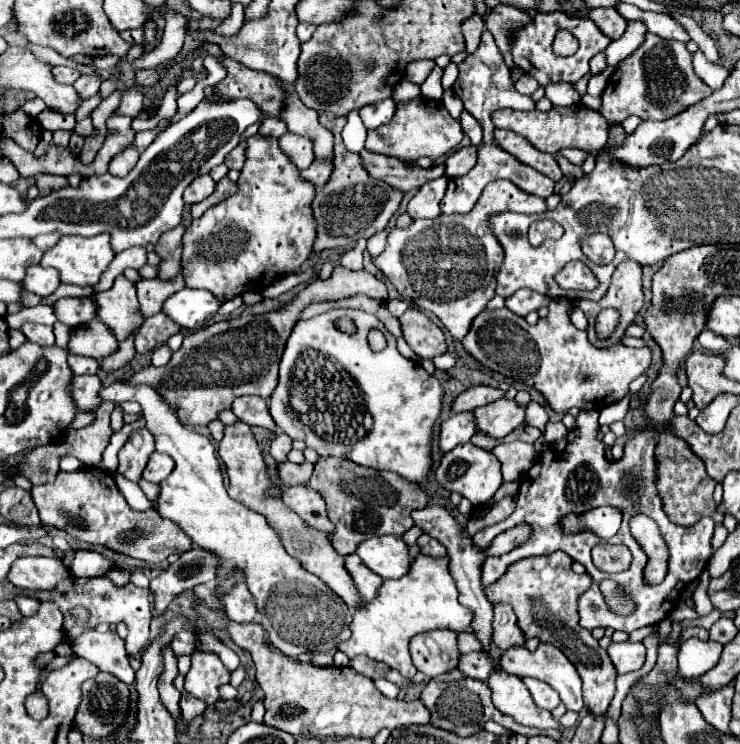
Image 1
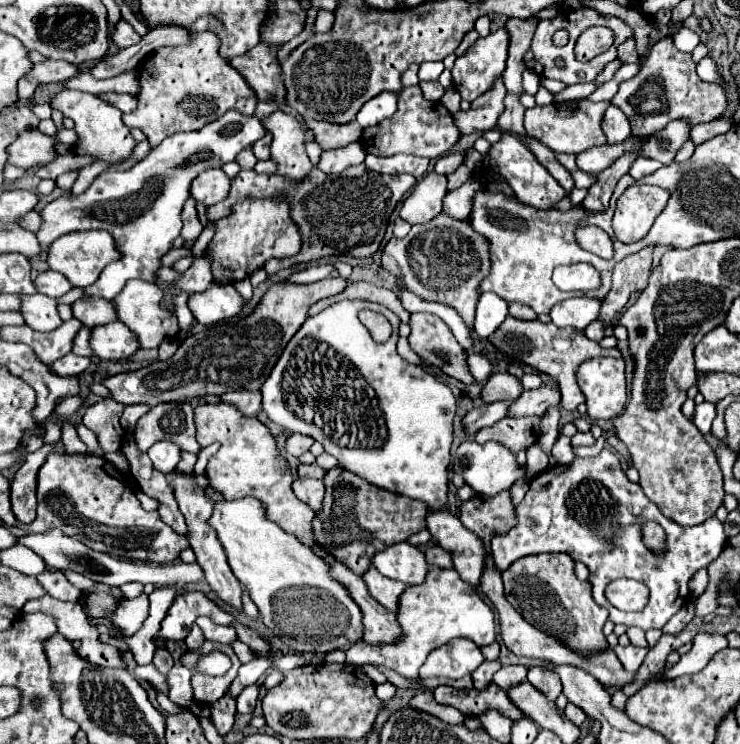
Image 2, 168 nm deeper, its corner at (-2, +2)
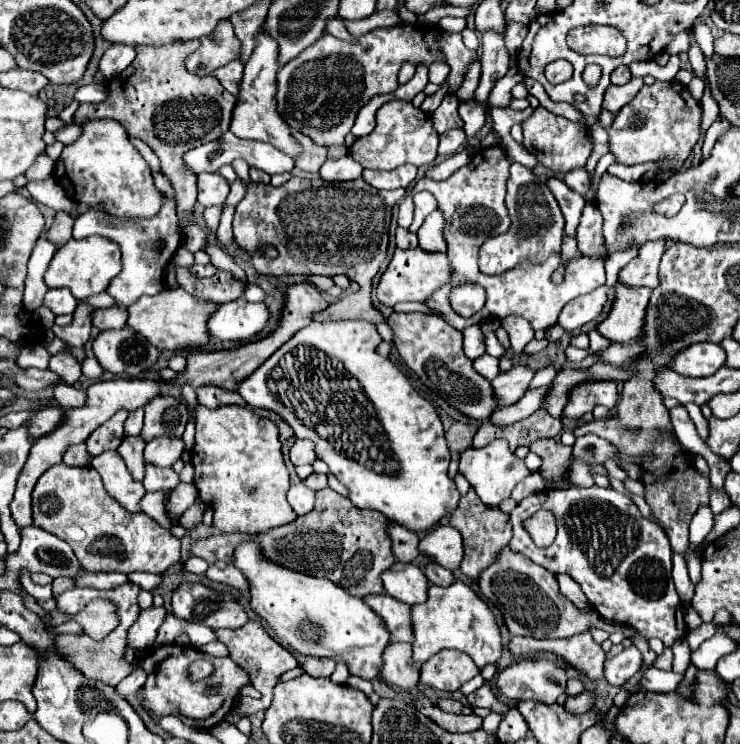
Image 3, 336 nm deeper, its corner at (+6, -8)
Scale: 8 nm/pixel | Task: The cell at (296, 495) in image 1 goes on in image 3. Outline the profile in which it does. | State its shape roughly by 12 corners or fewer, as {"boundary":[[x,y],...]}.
{"boundary":[[303,483],[291,485],[287,501],[297,515],[315,505],[315,493]]}

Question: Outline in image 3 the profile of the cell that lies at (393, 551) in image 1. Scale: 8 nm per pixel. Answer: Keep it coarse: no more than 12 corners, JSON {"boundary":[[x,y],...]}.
{"boundary":[[397,561],[381,573],[385,593],[407,605],[427,599],[427,577]]}

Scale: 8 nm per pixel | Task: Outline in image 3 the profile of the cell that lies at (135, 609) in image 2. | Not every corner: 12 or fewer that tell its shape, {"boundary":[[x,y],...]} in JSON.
{"boundary":[[141,609],[129,627],[129,645],[151,647],[167,611]]}

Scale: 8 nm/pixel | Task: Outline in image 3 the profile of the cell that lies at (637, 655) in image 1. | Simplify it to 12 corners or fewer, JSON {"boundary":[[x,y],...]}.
{"boundary":[[637,647],[605,661],[605,679],[621,687],[641,667]]}

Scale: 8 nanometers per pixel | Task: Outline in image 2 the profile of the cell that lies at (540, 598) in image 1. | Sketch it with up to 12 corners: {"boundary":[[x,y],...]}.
{"boundary":[[565,553],[517,559],[505,599],[573,651],[607,647],[607,609]]}

